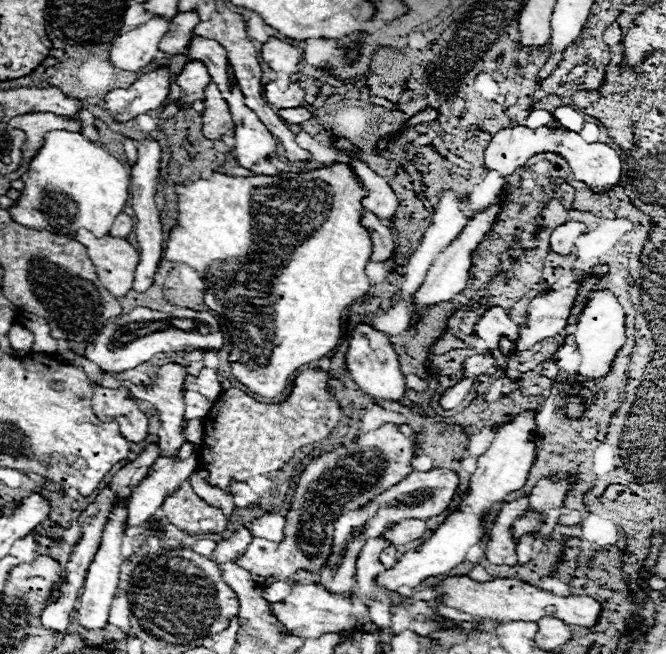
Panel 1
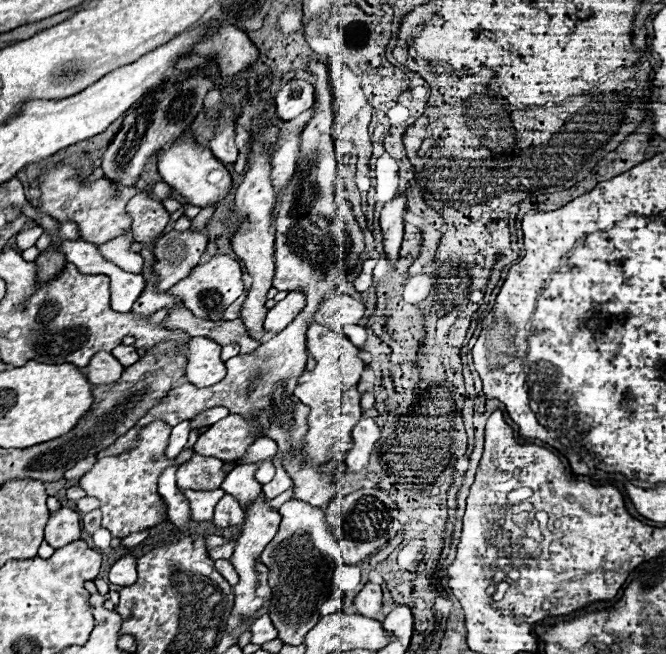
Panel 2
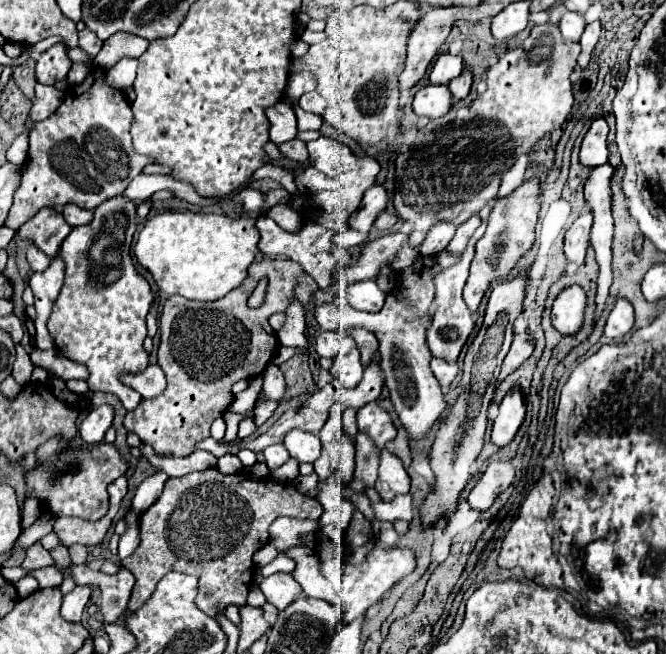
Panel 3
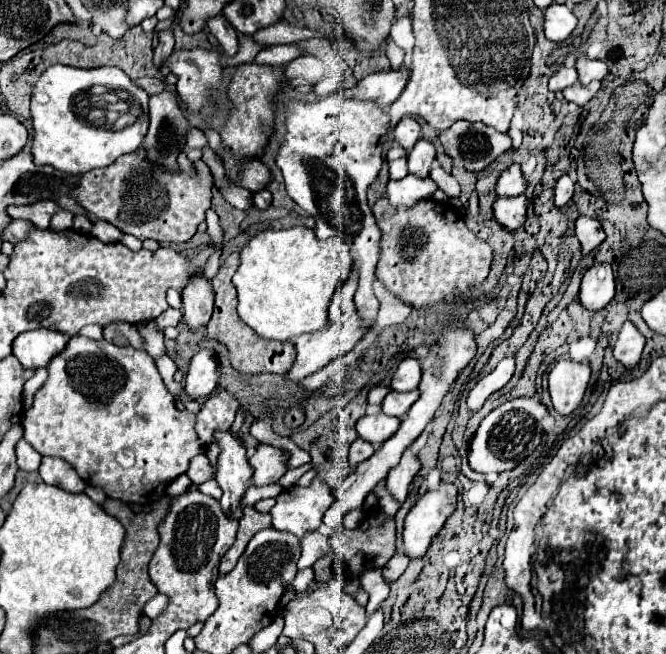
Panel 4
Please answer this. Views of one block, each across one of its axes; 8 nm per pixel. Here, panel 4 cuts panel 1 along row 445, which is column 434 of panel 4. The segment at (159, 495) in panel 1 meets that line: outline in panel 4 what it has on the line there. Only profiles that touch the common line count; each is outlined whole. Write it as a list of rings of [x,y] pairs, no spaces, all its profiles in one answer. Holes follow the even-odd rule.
[[[410,174],[398,182],[390,180],[386,186],[386,198],[390,206],[412,208],[420,200],[432,198],[434,192],[436,192],[436,184],[430,178],[418,180],[418,176],[410,176]]]

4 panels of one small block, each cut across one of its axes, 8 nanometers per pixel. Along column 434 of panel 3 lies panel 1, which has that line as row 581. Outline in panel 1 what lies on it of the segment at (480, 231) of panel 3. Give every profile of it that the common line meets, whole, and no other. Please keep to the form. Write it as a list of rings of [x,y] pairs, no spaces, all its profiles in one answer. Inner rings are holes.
[[[444,468],[430,470],[430,472],[412,472],[412,474],[408,474],[402,482],[398,482],[396,486],[392,486],[386,492],[378,494],[366,506],[342,514],[334,522],[334,546],[330,550],[330,556],[328,556],[324,568],[318,570],[318,572],[298,570],[294,574],[294,580],[298,584],[312,582],[312,584],[324,586],[328,592],[334,592],[334,594],[354,592],[354,586],[356,586],[356,560],[358,560],[358,554],[360,554],[362,546],[366,544],[366,540],[376,538],[384,530],[384,526],[390,524],[390,522],[400,522],[404,518],[426,520],[426,518],[442,514],[448,508],[456,486],[458,486],[458,476],[454,472],[450,472],[450,470],[444,470]],[[278,580],[262,590],[262,598],[268,602],[282,602],[290,594],[290,590],[292,590],[292,584]]]

